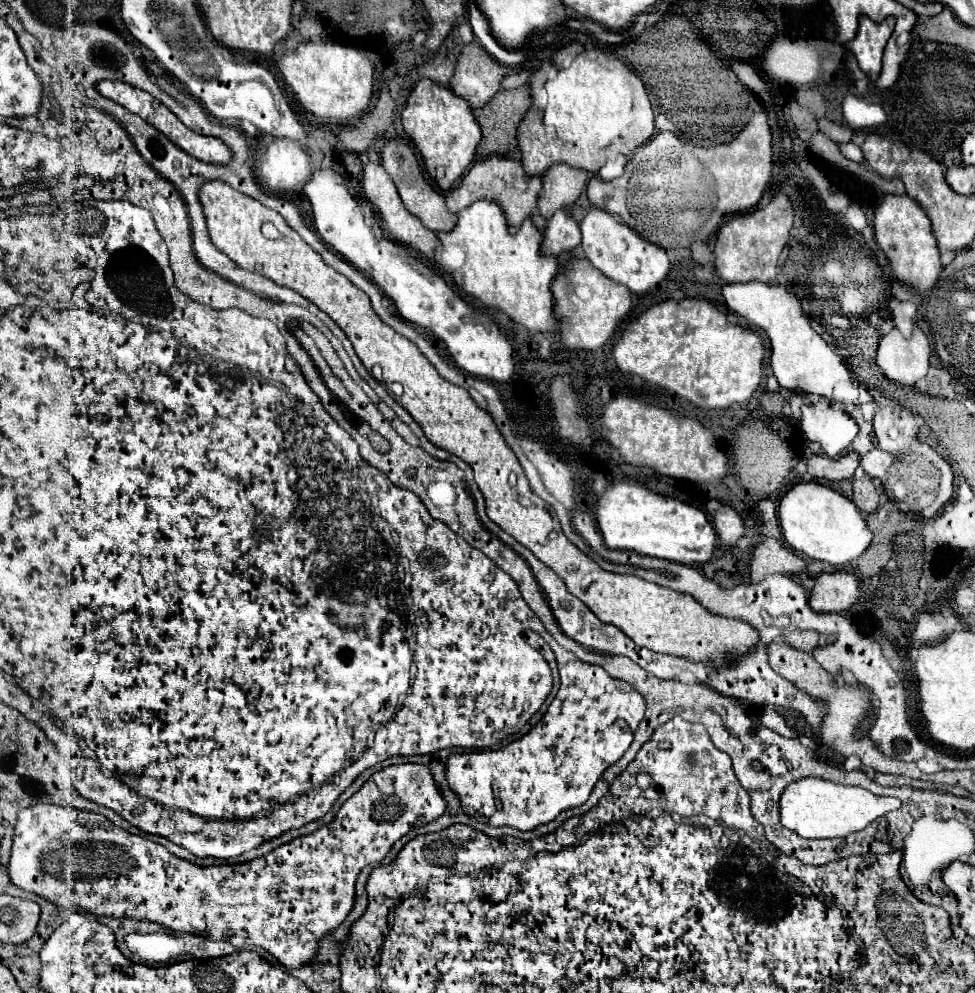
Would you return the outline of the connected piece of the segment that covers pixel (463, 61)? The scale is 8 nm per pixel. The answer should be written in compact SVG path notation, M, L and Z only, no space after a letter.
M471 42L461 50L449 86L471 106L483 106L497 94L505 76L507 66L495 62L477 42Z

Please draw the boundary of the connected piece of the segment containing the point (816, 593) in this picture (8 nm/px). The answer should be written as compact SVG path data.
M837 570L819 574L809 596L809 606L815 612L845 612L859 600L859 584L851 572Z

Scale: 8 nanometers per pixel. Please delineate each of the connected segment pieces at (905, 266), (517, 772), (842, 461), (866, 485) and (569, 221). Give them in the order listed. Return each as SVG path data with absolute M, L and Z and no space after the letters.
M885 194L875 208L873 230L875 240L889 258L893 274L899 282L909 284L919 292L929 290L937 282L937 276L941 272L941 260L931 230L931 220L913 198L909 198L907 194Z
M553 638L547 640L547 644L555 652L559 664L561 688L543 718L523 738L503 746L501 750L451 754L447 760L447 780L451 788L459 794L463 810L469 816L479 816L487 820L489 826L533 830L555 820L563 810L585 804L605 768L615 764L625 754L633 740L633 732L637 730L645 714L645 698L635 692L631 684L609 676L599 666L577 660L573 652L561 648Z
M845 452L839 458L823 458L813 454L807 460L807 472L813 478L825 478L825 480L845 480L853 478L857 466L859 466L859 454L857 452Z
M863 476L853 480L853 502L857 504L857 508L865 514L871 514L879 508L879 490L873 482L873 478Z
M567 208L555 212L543 230L543 254L569 254L577 244L581 244L581 232L571 212Z

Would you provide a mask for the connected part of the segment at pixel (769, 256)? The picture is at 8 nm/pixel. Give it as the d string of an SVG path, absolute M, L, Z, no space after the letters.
M775 194L773 200L751 214L739 214L721 226L715 244L715 268L725 282L751 282L759 280L769 284L777 274L777 260L781 250L789 242L789 230L793 226L793 204L787 194Z

